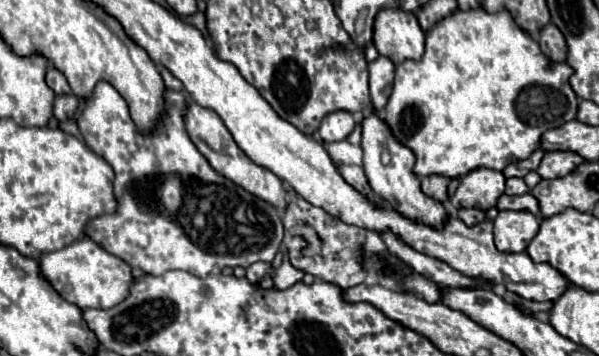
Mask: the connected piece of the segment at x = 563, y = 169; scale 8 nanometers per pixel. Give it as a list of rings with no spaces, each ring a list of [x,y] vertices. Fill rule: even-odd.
[[[547,152],[537,168],[537,174],[541,178],[561,178],[569,172],[573,172],[583,158],[575,152]]]

